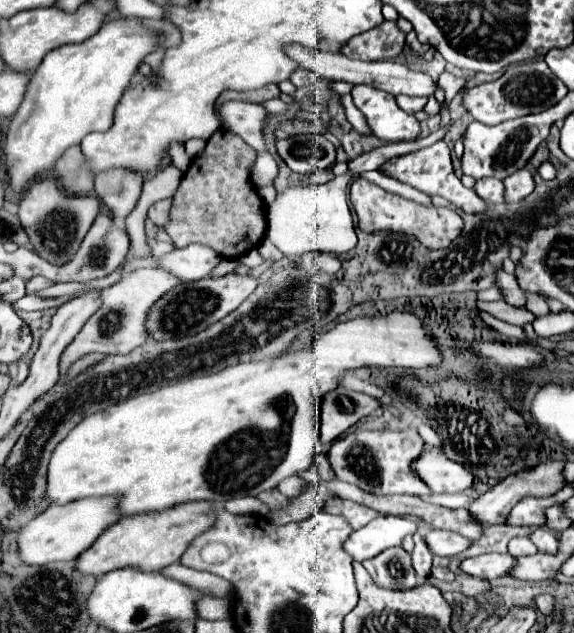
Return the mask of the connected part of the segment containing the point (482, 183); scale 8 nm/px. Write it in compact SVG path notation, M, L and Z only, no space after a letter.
M480 178L480 180L476 180L474 190L486 202L492 202L492 204L504 202L504 198L502 198L504 186L502 186L502 182L498 178Z

